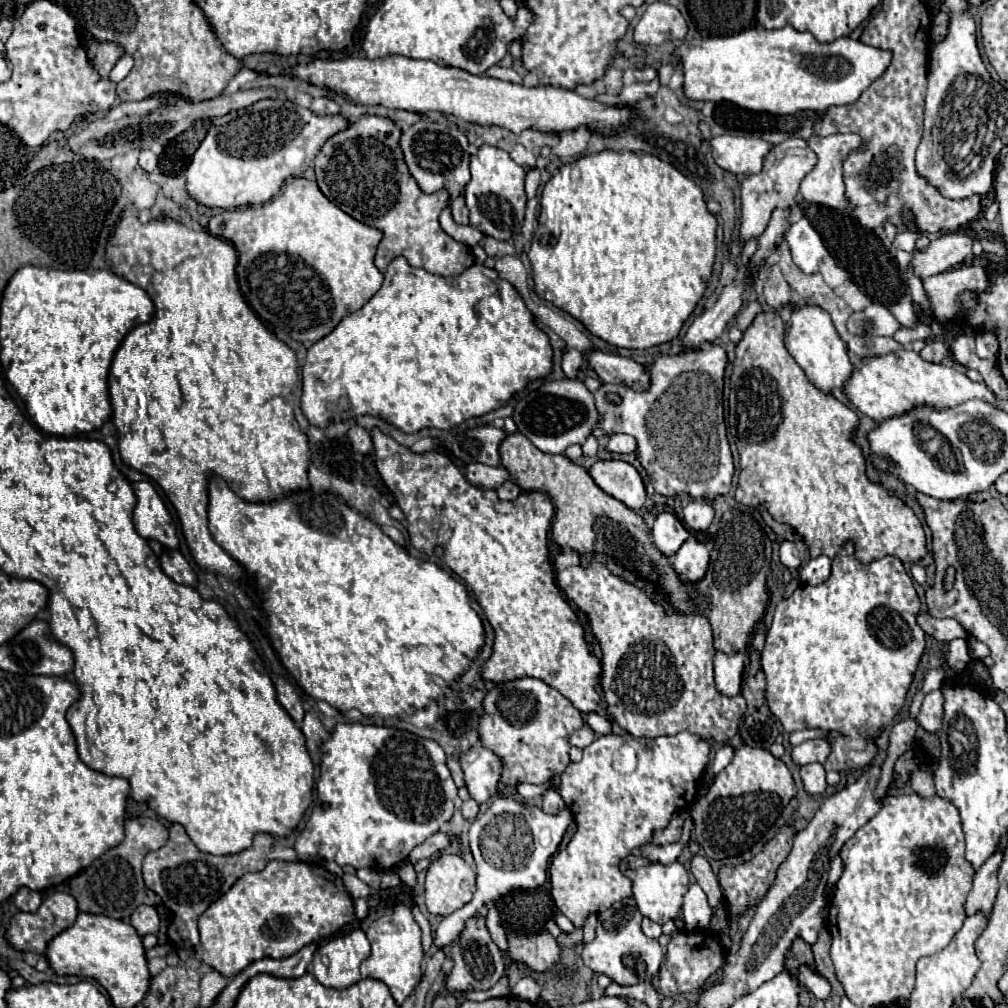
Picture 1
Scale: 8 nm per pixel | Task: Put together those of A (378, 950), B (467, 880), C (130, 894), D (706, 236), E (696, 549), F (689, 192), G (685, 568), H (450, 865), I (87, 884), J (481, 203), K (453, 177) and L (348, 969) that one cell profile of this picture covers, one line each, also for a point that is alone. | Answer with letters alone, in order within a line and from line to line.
A
B H
C I
D F
E G
J
K
L

